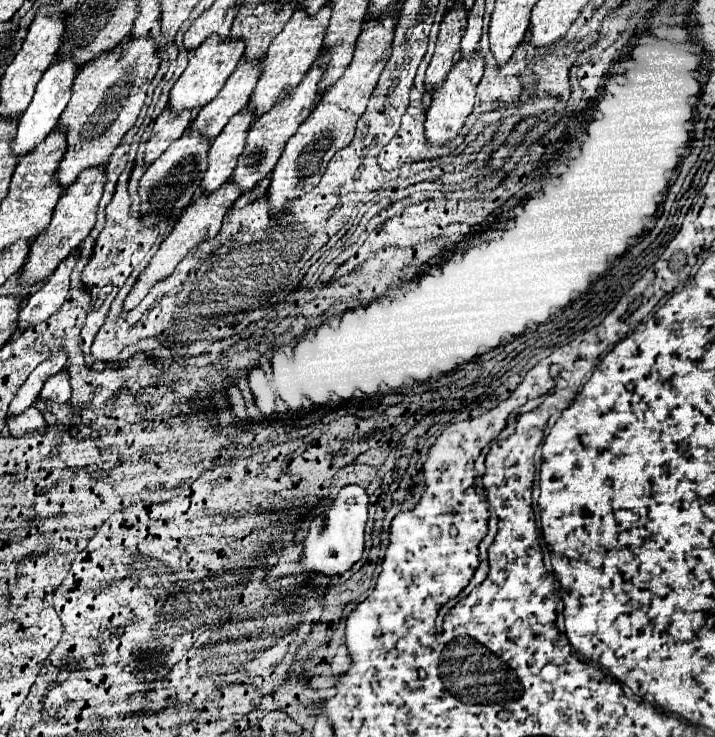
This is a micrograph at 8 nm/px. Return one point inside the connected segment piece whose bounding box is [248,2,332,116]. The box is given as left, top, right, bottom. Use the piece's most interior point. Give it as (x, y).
(292, 52)

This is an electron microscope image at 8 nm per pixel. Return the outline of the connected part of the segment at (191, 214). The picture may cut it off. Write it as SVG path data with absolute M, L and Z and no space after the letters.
M226 182L226 184L222 184L222 188L218 188L218 190L210 192L210 194L202 194L198 200L194 200L194 202L184 210L184 214L180 216L180 220L176 222L174 232L172 232L172 234L166 238L166 242L160 246L160 250L158 250L156 256L152 258L150 266L142 272L142 276L140 276L138 282L134 284L132 292L128 294L128 298L126 298L126 302L124 302L124 310L130 310L130 308L138 306L140 300L148 294L148 290L150 290L156 282L160 282L162 278L170 276L170 274L174 272L176 264L178 264L194 246L198 246L202 240L214 238L214 236L218 234L220 226L222 226L222 218L224 218L226 212L232 208L232 204L240 198L240 194L242 194L242 188L234 188L234 184Z

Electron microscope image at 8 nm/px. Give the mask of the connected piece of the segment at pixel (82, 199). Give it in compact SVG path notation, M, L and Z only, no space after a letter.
M98 166L98 168L88 168L86 172L82 172L82 176L78 176L78 180L66 188L66 192L62 194L62 198L58 200L56 208L54 208L54 216L50 226L40 232L36 236L36 240L32 242L28 260L22 268L22 286L32 286L34 282L50 276L54 272L54 268L58 268L58 264L68 258L78 246L80 242L90 234L90 230L96 224L96 212L98 212L98 202L102 198L104 192L104 184L106 184L106 166Z

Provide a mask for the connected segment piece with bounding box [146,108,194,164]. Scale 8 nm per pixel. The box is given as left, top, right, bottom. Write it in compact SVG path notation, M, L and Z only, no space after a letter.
M164 108L164 112L156 118L152 136L146 142L146 164L152 164L162 152L186 130L186 126L192 120L192 112L180 112L174 114L170 108Z

